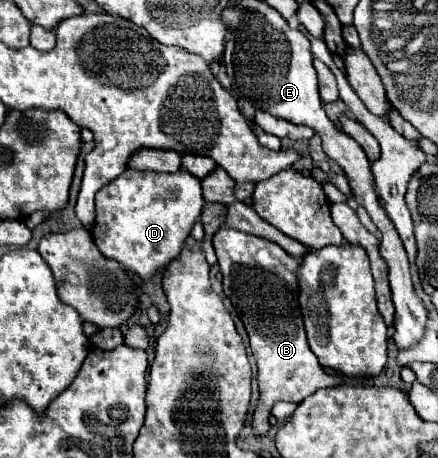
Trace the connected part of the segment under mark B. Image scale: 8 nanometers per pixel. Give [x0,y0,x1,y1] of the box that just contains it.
[213,229,343,433]

